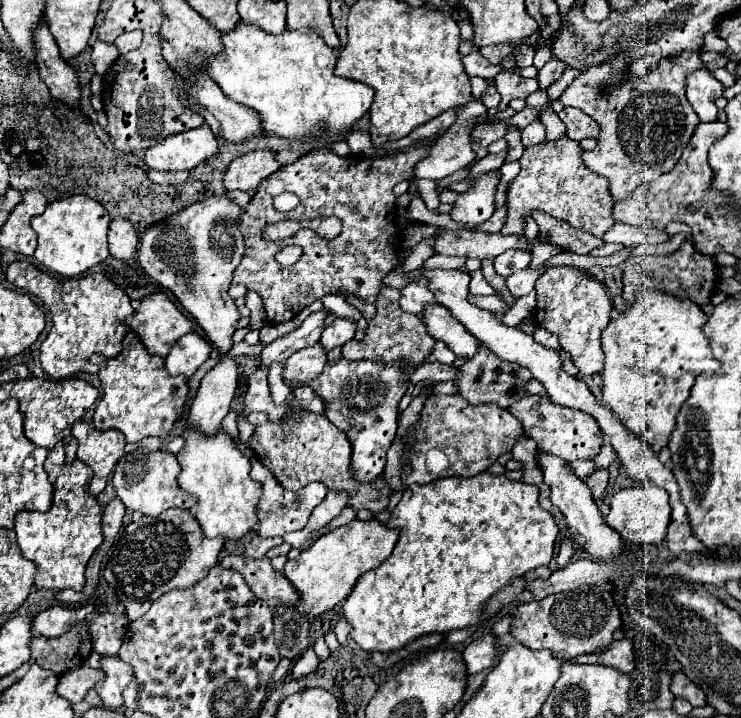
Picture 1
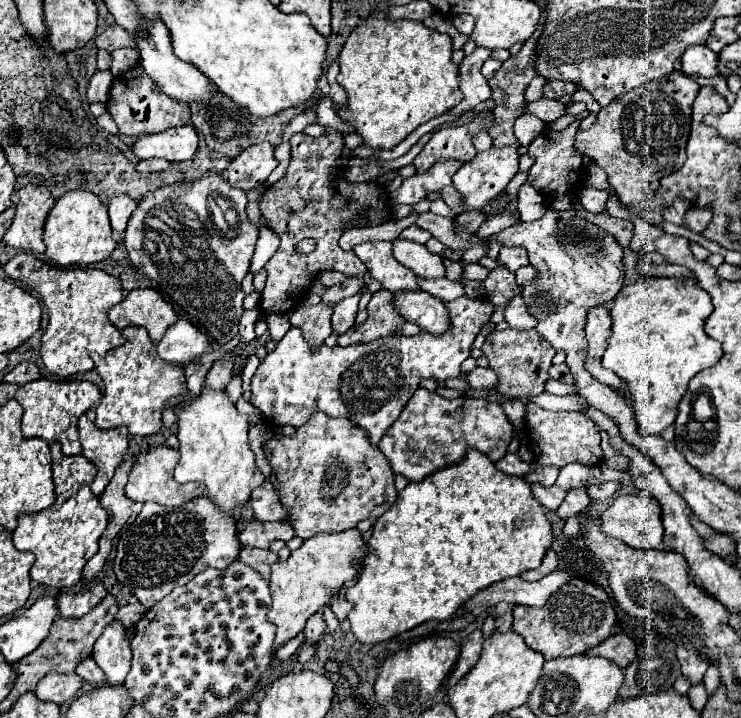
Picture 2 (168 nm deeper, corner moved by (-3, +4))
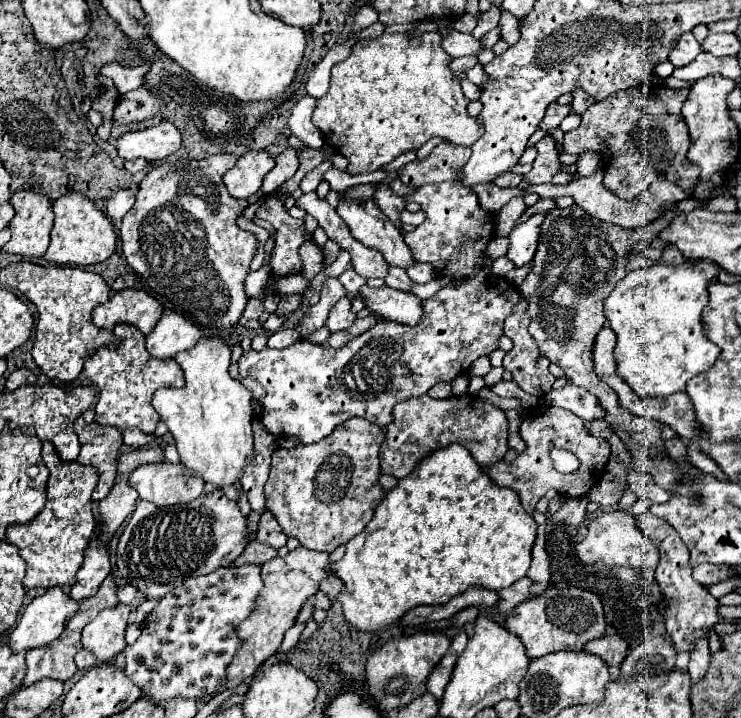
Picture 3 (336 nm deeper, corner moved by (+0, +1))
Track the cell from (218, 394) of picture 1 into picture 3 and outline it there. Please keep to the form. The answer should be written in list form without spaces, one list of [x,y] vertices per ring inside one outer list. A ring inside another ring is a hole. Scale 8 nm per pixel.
[[[218,153],[200,161],[188,161],[186,165],[162,163],[152,167],[152,171],[140,181],[136,203],[128,215],[124,215],[120,225],[122,253],[128,265],[148,283],[166,309],[180,311],[206,329],[232,331],[248,303],[244,279],[250,271],[250,261],[254,259],[258,239],[236,225],[236,217],[248,203],[244,199],[240,201],[230,197],[222,183],[222,175],[234,167],[238,157],[240,155]]]

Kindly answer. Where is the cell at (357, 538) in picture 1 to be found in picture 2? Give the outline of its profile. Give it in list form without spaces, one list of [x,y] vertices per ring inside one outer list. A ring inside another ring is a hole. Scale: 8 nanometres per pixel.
[[[351,528],[335,534],[311,536],[299,550],[293,550],[285,562],[275,562],[271,566],[269,588],[273,606],[267,618],[277,626],[273,648],[279,648],[283,642],[295,638],[305,628],[307,620],[319,612],[321,606],[327,606],[333,594],[337,594],[345,582],[359,578],[367,552],[369,544],[365,542],[363,534],[357,528]]]

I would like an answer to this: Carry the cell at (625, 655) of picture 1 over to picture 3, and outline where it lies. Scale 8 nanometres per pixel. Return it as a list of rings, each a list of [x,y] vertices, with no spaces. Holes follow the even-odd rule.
[[[604,635],[600,639],[588,641],[584,651],[602,657],[610,667],[618,667],[628,655],[628,643],[620,635]]]

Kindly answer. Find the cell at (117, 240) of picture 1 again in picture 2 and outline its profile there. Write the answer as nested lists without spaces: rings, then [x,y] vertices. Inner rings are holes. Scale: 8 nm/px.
[[[115,196],[109,202],[109,218],[111,218],[111,228],[117,234],[123,234],[127,228],[127,220],[131,218],[131,212],[137,208],[137,202],[133,202],[129,196]]]

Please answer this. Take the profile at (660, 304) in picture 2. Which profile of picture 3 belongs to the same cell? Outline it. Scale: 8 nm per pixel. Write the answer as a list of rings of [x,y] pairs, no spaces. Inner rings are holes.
[[[684,261],[680,265],[668,265],[668,263],[654,263],[654,265],[648,265],[648,267],[642,267],[642,269],[636,269],[636,271],[628,271],[626,277],[614,287],[612,295],[608,295],[608,299],[604,299],[604,313],[606,313],[606,319],[612,327],[612,331],[616,333],[618,341],[616,341],[616,349],[614,349],[614,357],[616,357],[616,363],[618,363],[618,375],[640,395],[640,397],[660,397],[660,395],[672,395],[676,391],[684,391],[686,387],[686,381],[692,379],[694,375],[710,369],[714,365],[714,361],[718,359],[720,355],[720,347],[716,347],[706,335],[704,335],[704,327],[702,327],[702,309],[708,305],[708,285],[712,281],[718,279],[718,267],[716,263],[712,261]]]

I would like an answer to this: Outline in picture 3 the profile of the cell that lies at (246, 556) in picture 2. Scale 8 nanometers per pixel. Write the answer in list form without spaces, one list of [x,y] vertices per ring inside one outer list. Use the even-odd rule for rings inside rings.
[[[252,541],[252,543],[248,543],[246,545],[246,549],[242,551],[242,555],[234,561],[234,565],[244,565],[244,563],[256,563],[256,565],[264,565],[266,561],[270,561],[270,559],[274,559],[278,553],[276,553],[276,549],[272,549],[272,547],[268,547],[268,545],[262,545],[262,543],[258,543],[258,541]]]

